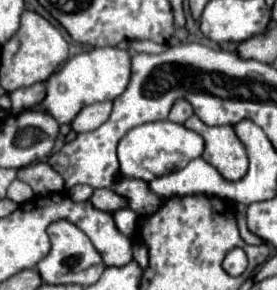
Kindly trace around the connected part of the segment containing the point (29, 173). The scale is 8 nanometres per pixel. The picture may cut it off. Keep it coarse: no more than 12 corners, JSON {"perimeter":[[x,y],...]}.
{"perimeter":[[46,162],[20,168],[16,178],[36,196],[64,190],[64,180]]}

